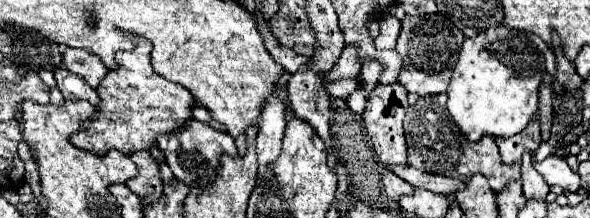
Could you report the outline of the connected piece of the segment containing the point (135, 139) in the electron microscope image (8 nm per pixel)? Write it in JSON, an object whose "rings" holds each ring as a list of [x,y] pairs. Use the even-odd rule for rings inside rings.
{"rings":[[[133,35],[131,41],[135,43],[135,49],[117,51],[117,69],[109,69],[97,87],[99,105],[95,107],[95,115],[69,137],[75,147],[97,155],[103,155],[109,149],[129,155],[149,149],[157,141],[159,133],[169,133],[191,119],[191,105],[195,103],[193,95],[185,87],[171,83],[153,71],[151,43],[145,37]]]}

